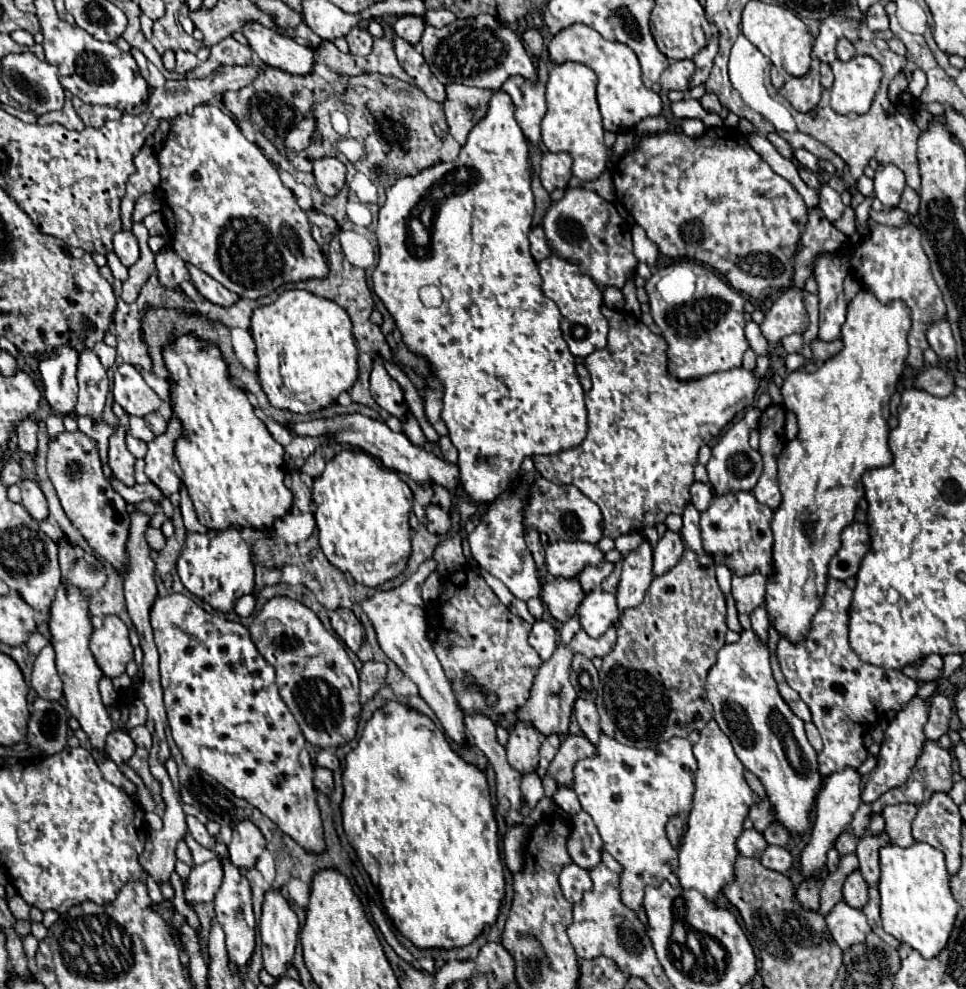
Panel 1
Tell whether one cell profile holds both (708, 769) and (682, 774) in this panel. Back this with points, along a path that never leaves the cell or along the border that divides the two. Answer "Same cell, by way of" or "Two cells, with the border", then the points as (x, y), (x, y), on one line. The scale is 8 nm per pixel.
Two cells, with the border (686, 816), (692, 809), (693, 781), (698, 769), (697, 759), (695, 759), (693, 753), (693, 745)

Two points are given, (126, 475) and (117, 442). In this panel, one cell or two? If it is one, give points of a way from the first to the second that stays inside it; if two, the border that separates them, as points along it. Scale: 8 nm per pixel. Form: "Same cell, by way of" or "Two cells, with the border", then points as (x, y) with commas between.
Same cell, by way of (121, 449)

